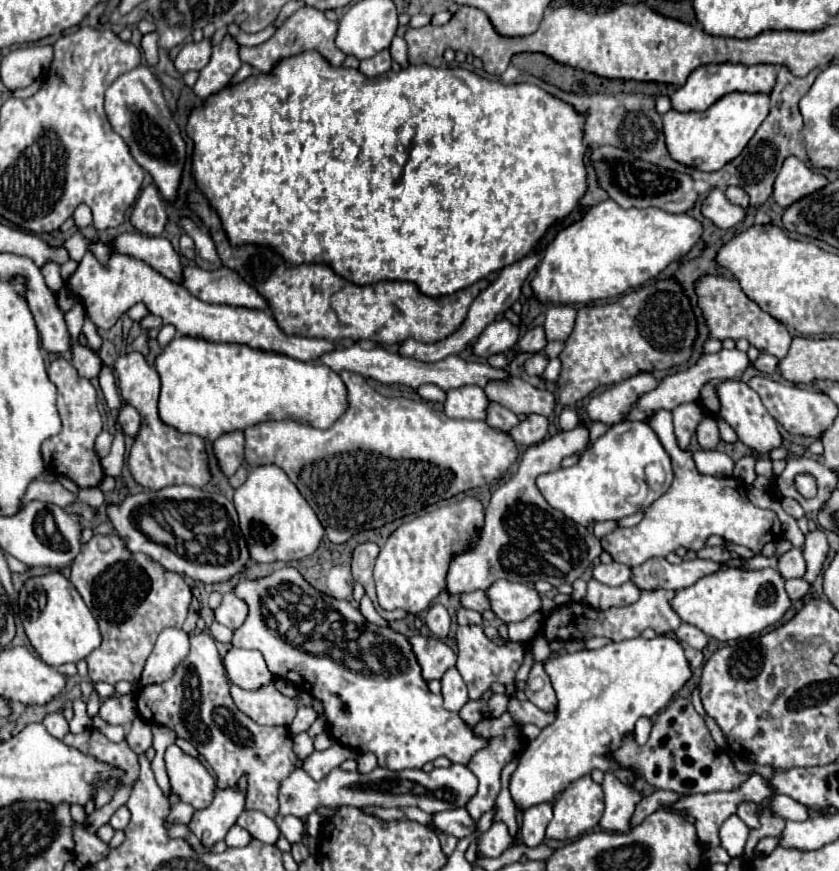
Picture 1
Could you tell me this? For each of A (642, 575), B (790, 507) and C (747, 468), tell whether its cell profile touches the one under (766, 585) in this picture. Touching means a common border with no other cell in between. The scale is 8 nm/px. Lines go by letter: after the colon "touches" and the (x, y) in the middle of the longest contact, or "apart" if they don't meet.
A: touches (698, 580)
B: apart
C: apart

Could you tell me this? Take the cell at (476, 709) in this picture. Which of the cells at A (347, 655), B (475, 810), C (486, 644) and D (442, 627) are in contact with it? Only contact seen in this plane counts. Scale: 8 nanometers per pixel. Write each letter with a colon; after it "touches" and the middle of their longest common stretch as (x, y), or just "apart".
A: touches (464, 720)
B: touches (480, 720)
C: touches (481, 696)
D: apart

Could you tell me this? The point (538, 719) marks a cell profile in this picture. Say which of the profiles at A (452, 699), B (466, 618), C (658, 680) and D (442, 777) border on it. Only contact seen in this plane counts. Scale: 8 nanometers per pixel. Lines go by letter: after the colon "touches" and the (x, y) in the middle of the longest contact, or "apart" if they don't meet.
A: apart
B: apart
C: touches (549, 722)
D: apart

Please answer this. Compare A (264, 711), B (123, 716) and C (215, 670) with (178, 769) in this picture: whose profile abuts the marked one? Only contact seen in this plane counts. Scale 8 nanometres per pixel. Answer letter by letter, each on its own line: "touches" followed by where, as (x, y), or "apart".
A: apart
B: apart
C: touches (209, 768)

